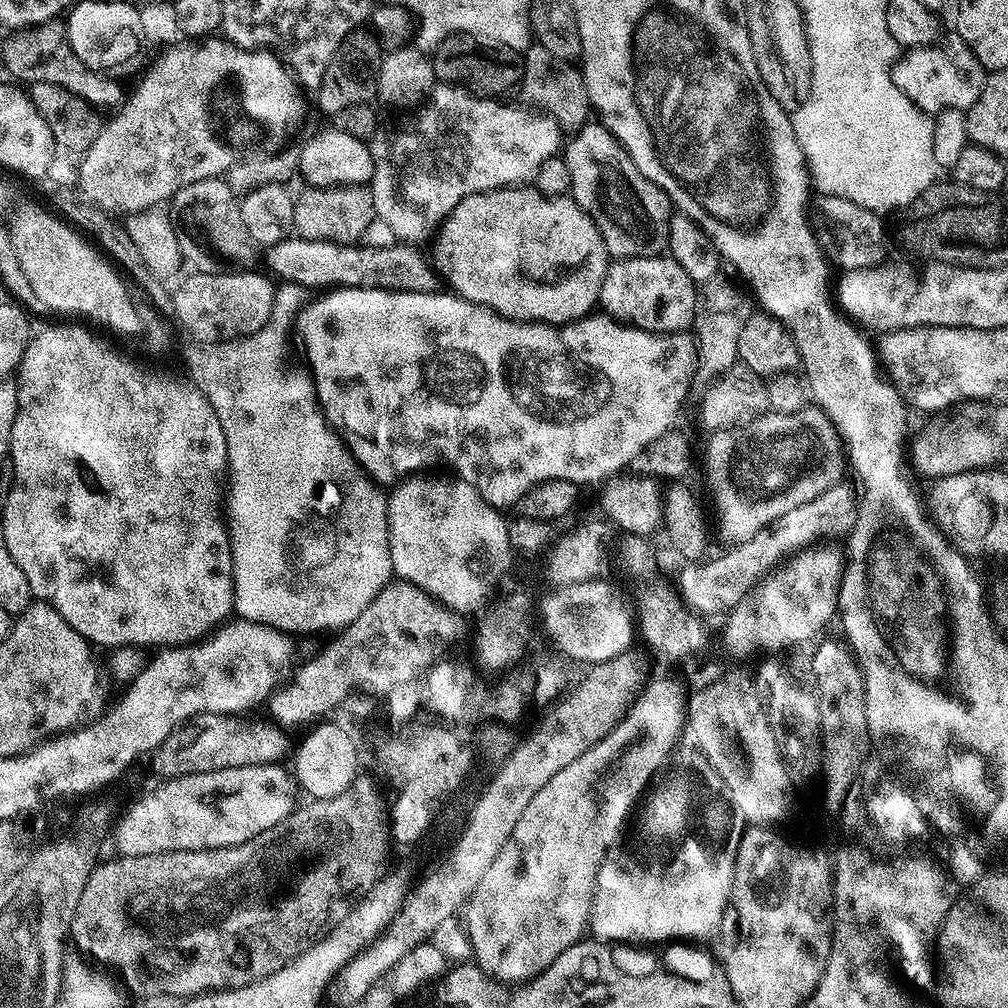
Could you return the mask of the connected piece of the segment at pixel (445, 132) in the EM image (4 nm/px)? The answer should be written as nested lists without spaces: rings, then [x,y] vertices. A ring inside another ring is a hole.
[[[436,82],[429,88],[428,95],[423,103],[413,111],[417,111],[413,116],[408,116],[405,120],[398,121],[397,124],[388,124],[385,128],[384,125],[377,127],[376,133],[368,137],[366,143],[370,154],[374,158],[374,174],[372,175],[370,187],[374,198],[376,219],[386,222],[386,226],[390,226],[390,230],[394,230],[397,241],[416,242],[412,240],[424,239],[427,241],[443,223],[444,219],[454,210],[454,206],[458,206],[458,202],[462,202],[462,198],[466,198],[475,192],[489,192],[495,188],[510,188],[523,185],[535,177],[538,166],[542,166],[542,162],[546,162],[546,158],[557,155],[561,151],[562,139],[560,140],[560,136],[562,137],[562,129],[553,116],[546,116],[543,112],[533,110],[528,106],[515,108],[512,104],[499,104],[500,102],[496,98],[478,96],[459,84]]]

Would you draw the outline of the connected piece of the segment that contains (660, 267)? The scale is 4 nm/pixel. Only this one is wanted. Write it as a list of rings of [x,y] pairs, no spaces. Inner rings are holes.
[[[661,254],[658,256],[632,256],[629,260],[622,260],[619,258],[613,259],[609,263],[606,270],[606,278],[602,282],[602,290],[600,291],[599,307],[603,309],[607,315],[614,320],[619,320],[622,324],[631,324],[633,328],[640,328],[643,332],[688,332],[694,322],[694,314],[696,313],[696,306],[698,303],[698,284],[697,281],[690,278],[690,274],[686,274],[686,270],[682,270],[682,266],[678,266],[678,262],[669,258],[667,255]]]

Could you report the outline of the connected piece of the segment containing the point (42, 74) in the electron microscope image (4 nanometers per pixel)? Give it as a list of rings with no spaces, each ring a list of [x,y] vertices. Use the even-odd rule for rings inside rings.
[[[55,23],[37,24],[34,28],[23,28],[20,32],[13,32],[3,41],[4,68],[9,72],[13,81],[25,80],[25,85],[31,86],[38,82],[50,82],[60,86],[84,104],[96,108],[112,108],[124,103],[126,92],[120,89],[116,80],[103,71],[88,68],[70,50],[68,37],[64,35]]]

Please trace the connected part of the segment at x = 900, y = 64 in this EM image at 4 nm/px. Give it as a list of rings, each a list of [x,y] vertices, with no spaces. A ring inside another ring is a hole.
[[[962,42],[962,50],[960,44],[956,46],[956,64],[924,64],[924,48],[920,64],[920,48],[909,48],[892,65],[894,86],[898,86],[898,90],[902,90],[908,101],[915,104],[921,112],[929,114],[951,108],[968,109],[978,98],[985,75],[986,69],[974,58],[966,42]]]

